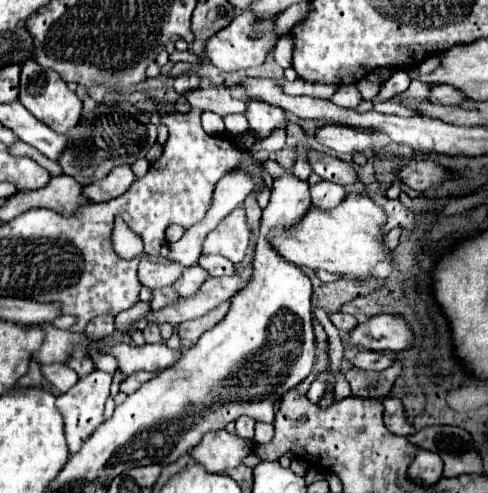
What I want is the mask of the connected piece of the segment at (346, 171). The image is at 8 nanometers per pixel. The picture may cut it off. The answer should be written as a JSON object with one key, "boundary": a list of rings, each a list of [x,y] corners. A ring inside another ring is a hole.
{"boundary":[[[310,152],[308,160],[312,164],[312,170],[320,176],[326,178],[328,182],[334,184],[342,184],[342,186],[352,186],[356,184],[360,178],[354,172],[352,166],[348,166],[344,160],[330,156],[330,154],[320,154],[320,152]]]}

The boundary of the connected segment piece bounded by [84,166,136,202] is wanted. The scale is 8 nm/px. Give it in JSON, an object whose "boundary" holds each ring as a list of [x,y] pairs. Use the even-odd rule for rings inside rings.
{"boundary":[[[118,166],[104,180],[98,180],[98,182],[86,186],[84,194],[92,202],[108,202],[112,198],[122,196],[126,192],[126,188],[132,186],[134,180],[136,178],[134,178],[134,172],[130,166]]]}

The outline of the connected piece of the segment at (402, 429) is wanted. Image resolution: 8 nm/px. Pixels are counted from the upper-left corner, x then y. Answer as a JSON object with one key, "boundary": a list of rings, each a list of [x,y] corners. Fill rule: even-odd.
{"boundary":[[[386,396],[386,398],[382,398],[382,404],[384,404],[384,424],[392,434],[412,436],[416,432],[414,426],[408,422],[404,406],[402,406],[402,402],[398,398]]]}

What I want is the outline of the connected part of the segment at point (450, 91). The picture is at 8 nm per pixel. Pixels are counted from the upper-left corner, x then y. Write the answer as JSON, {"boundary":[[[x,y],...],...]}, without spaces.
{"boundary":[[[438,84],[430,92],[430,102],[432,104],[452,104],[454,106],[454,104],[464,102],[464,100],[468,100],[464,96],[464,92],[454,88],[454,86],[450,86],[450,84]]]}

